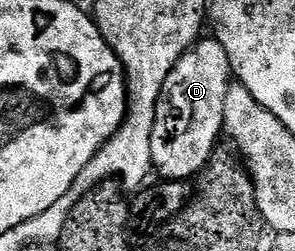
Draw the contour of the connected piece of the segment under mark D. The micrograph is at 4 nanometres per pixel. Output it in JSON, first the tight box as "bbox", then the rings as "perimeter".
{"bbox":[152,37,231,183],"perimeter":[[[213,37],[195,41],[193,47],[179,59],[156,103],[152,163],[159,178],[186,183],[201,173],[215,149],[219,148],[223,136],[224,99],[231,84],[228,55]]]}

